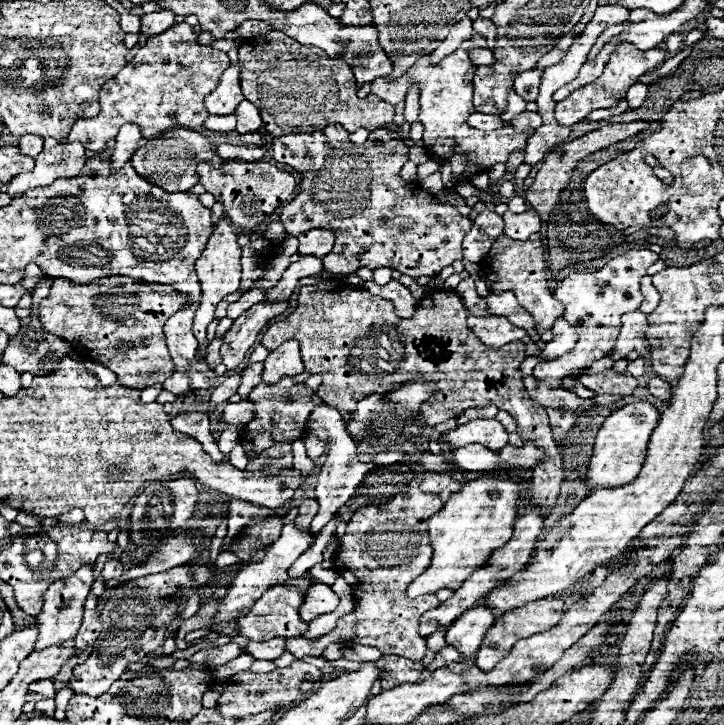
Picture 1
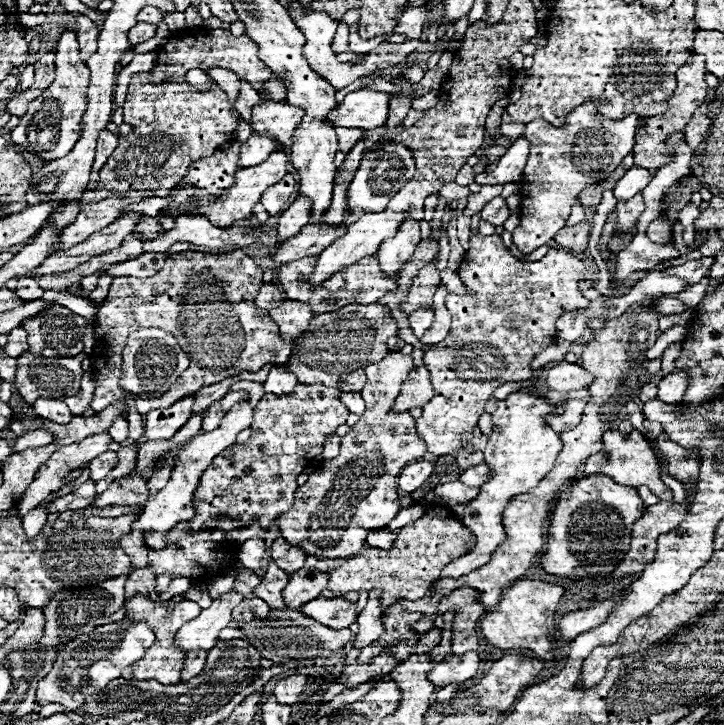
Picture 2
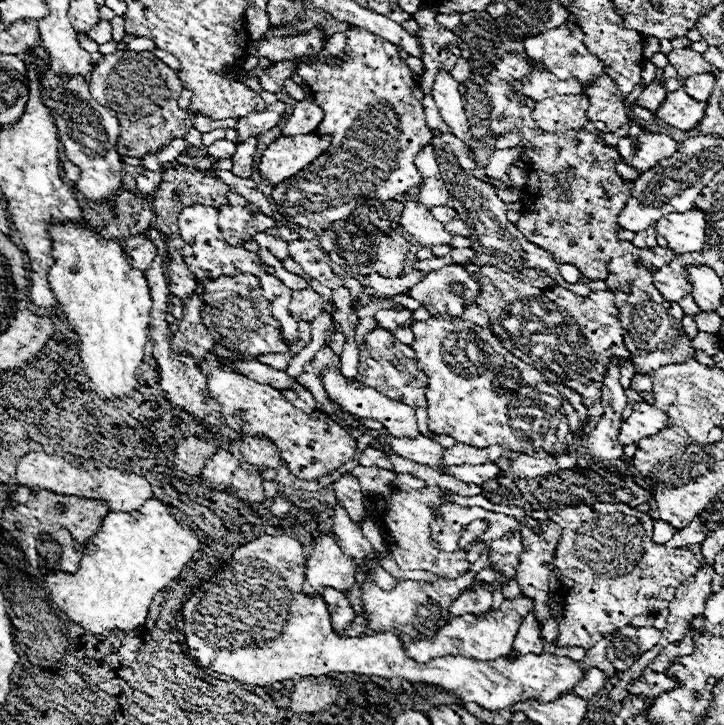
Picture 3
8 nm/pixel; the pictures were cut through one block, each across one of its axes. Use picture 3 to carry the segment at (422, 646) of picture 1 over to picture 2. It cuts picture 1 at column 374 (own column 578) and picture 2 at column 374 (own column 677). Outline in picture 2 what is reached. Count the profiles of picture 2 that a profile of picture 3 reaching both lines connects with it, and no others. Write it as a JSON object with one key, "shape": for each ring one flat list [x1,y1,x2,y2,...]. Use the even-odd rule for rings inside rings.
{"shape":[[426,512,422,518,418,518,410,526,402,526,396,530,396,540,392,548,388,550,366,548,358,556,348,558,344,566,338,566,330,574,328,588,336,596,344,596,348,592,360,592,360,590,370,592,372,588,382,588,380,604,384,608,392,606,400,598,408,598,414,602,424,598,428,588,440,578,440,570,448,562,464,556,468,552,468,546,472,546,472,542,474,542,474,534,452,516]]}

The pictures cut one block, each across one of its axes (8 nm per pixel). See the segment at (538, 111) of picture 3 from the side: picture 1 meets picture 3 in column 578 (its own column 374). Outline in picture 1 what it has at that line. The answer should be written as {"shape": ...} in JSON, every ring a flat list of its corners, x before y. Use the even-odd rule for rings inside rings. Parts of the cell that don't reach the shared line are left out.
{"shape":[[272,30,242,44,238,56,242,62,242,94,260,108,264,128,272,136,316,132,330,124,342,124,348,132,358,128,376,130,392,122,394,108,374,94,360,100,350,66,342,58,330,58,316,46,302,46,286,34]]}

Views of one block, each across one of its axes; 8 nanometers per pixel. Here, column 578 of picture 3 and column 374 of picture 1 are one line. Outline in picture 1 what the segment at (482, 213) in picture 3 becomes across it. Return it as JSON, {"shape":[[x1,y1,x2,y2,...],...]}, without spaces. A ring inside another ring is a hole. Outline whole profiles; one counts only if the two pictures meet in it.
{"shape":[[390,280,386,286,378,286,376,282,366,282,364,288,370,290,374,296,390,300,400,318,412,318,416,306,418,306,418,302,412,298,408,288,402,286,398,280]]}

